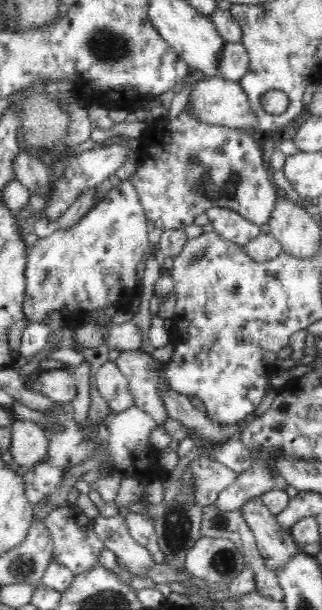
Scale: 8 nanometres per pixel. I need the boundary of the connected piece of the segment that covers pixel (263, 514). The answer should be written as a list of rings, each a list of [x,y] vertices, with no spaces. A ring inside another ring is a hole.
[[[261,496],[252,497],[241,507],[246,523],[255,536],[258,552],[266,568],[272,572],[287,565],[287,561],[299,555],[301,550],[287,528],[283,528],[275,515],[264,505]]]

